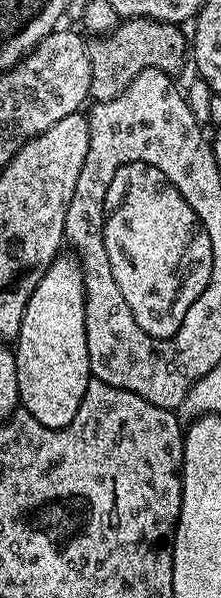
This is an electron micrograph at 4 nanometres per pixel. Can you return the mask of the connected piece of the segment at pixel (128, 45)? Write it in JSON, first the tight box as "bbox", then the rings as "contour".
{"bbox":[87,19,189,100],"contour":[[[124,19],[119,27],[106,38],[95,38],[87,45],[89,66],[91,67],[90,99],[112,100],[125,91],[129,82],[150,68],[172,74],[183,64],[183,59],[189,56],[189,36],[178,24],[166,24],[160,20]]]}

